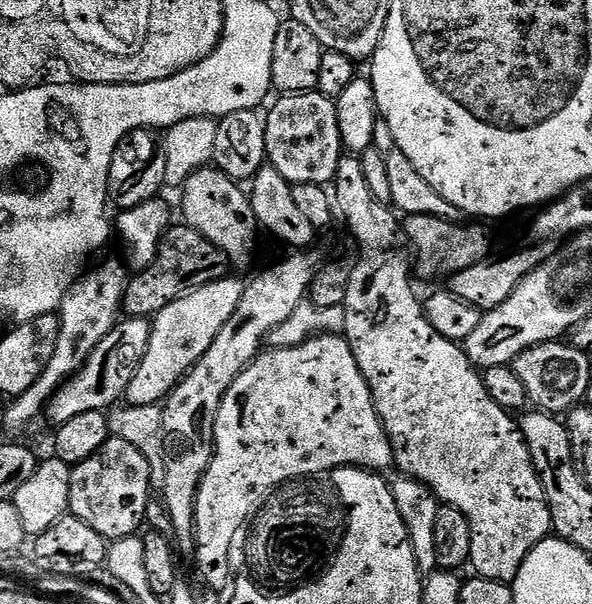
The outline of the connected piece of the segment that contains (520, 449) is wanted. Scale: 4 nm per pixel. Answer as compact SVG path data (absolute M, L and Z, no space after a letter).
M341 155L336 178L330 188L339 215L340 212L344 215L360 247L360 257L355 257L350 286L346 286L346 298L342 305L342 335L358 362L358 370L362 370L362 378L366 378L370 386L376 412L392 443L395 467L428 485L441 505L466 514L472 535L470 564L476 567L475 575L511 584L522 562L526 562L526 554L530 554L538 542L548 539L552 532L548 499L532 464L530 450L520 433L519 423L513 413L502 410L502 406L486 394L484 377L468 360L463 347L455 340L442 338L442 334L438 334L438 330L434 330L432 323L424 317L421 297L416 297L412 289L409 257L407 260L402 253L396 252L396 243L402 240L401 221L389 205L383 204L370 191L359 155Z

